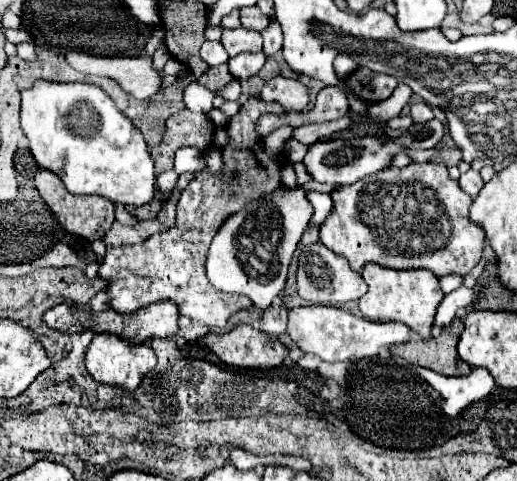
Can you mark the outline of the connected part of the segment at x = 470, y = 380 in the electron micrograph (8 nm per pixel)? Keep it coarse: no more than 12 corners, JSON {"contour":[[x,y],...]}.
{"contour":[[482,367],[466,377],[424,369],[424,381],[440,393],[440,413],[458,417],[494,389]]}

